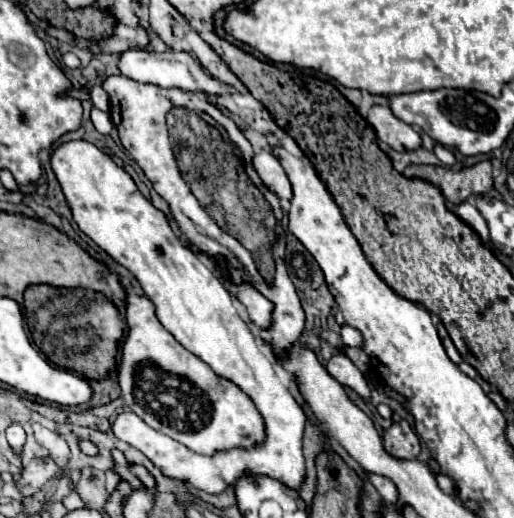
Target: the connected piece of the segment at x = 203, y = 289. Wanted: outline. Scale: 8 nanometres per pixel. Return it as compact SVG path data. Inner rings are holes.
M87 140L63 142L61 146L57 146L53 150L51 166L63 188L67 204L71 206L73 220L77 222L77 226L99 248L103 248L107 254L111 254L119 264L123 264L141 282L145 296L157 308L159 322L175 336L175 340L179 340L189 352L193 352L203 362L207 362L221 378L235 382L245 394L249 394L249 398L255 402L257 410L261 412L261 416L265 418L265 424L267 424L267 440L263 444L259 444L255 450L233 448L233 450L217 452L213 456L203 456L203 454L189 450L187 446L181 446L181 442L153 430L151 426L145 426L145 422L141 422L141 418L137 418L137 414L133 414L133 412L121 412L117 416L117 420L113 422L113 434L119 440L141 450L165 476L187 482L189 486L203 490L207 494L219 494L227 486L233 486L233 482L237 482L237 478L243 478L243 476L269 476L269 478L283 482L289 488L299 488L303 482L303 476L305 476L301 440L303 440L303 430L305 430L307 418L305 418L301 406L293 400L289 390L279 380L273 358L265 356L267 354L265 348L261 348L259 340L255 338L249 324L241 316L239 304L229 294L229 290L219 280L219 276L191 248L185 246L185 242L171 230L167 216L159 208L155 208L151 204L151 200L147 200L137 190L133 178L121 166L117 166L109 154L99 150L95 144L91 144Z

